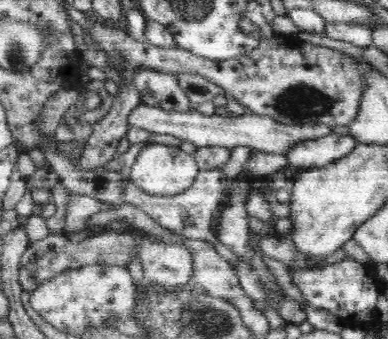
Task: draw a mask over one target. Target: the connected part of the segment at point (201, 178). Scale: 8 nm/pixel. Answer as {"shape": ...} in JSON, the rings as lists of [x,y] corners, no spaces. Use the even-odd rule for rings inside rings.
{"shape":[[[225,168],[208,169],[208,171],[200,171],[196,180],[189,189],[177,195],[151,195],[145,193],[140,187],[130,183],[123,188],[124,203],[134,205],[145,211],[145,213],[155,220],[160,226],[172,231],[174,234],[186,239],[194,239],[210,243],[220,256],[224,257],[237,272],[237,255],[220,242],[215,237],[211,228],[211,219],[216,216],[216,209],[221,205],[221,196],[225,193]]]}

